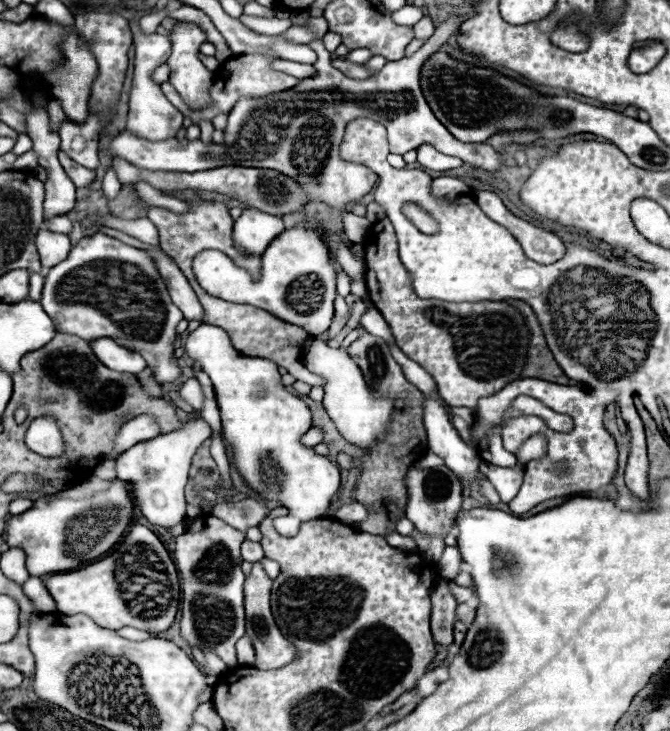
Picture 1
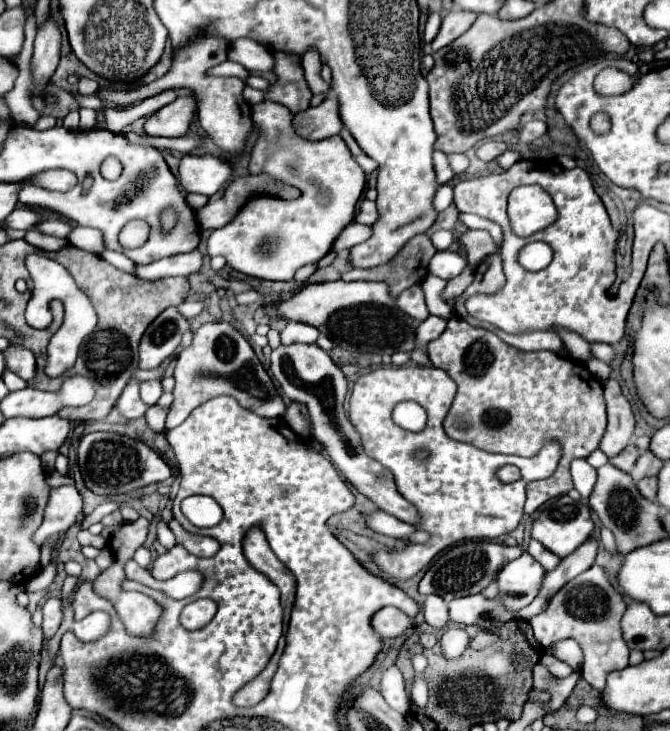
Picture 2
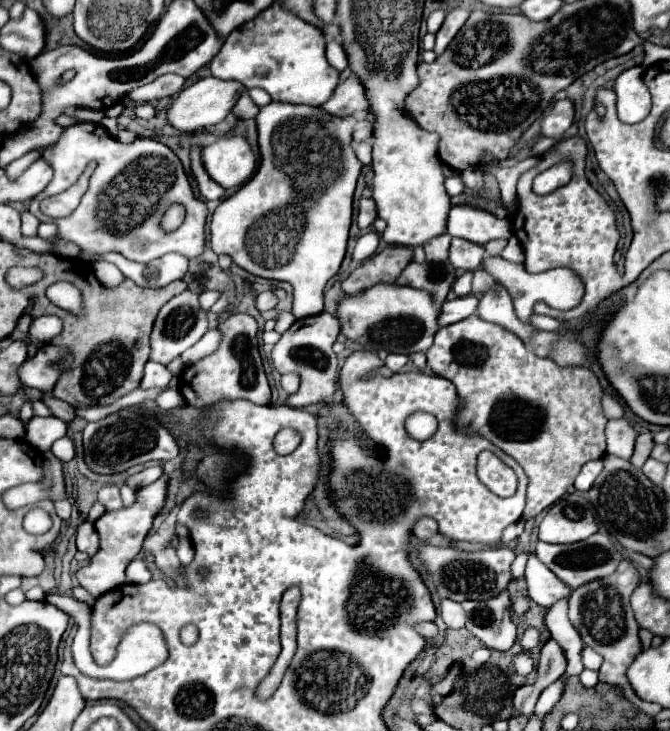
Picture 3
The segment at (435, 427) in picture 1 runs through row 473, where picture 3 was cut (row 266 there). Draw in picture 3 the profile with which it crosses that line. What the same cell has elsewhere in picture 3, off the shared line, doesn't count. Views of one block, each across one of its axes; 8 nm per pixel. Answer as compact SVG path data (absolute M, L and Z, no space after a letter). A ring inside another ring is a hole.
M452 238L448 258L456 270L476 270L484 258L484 248L474 246L470 242L462 242L460 238Z

